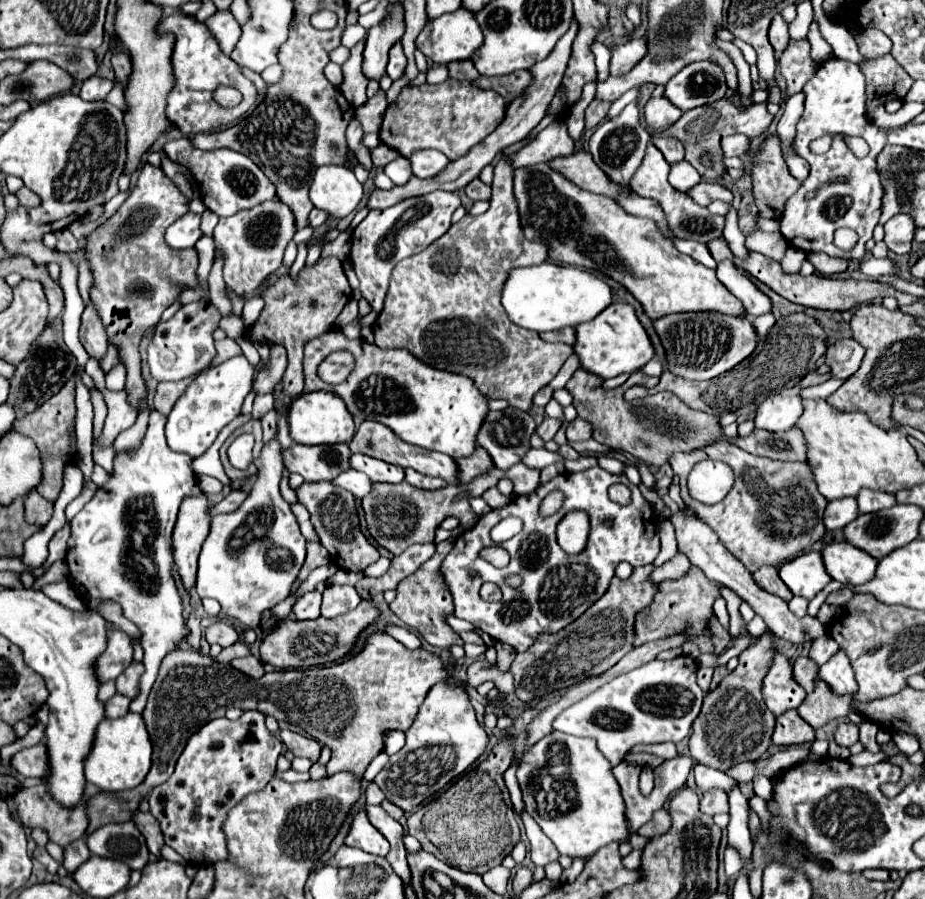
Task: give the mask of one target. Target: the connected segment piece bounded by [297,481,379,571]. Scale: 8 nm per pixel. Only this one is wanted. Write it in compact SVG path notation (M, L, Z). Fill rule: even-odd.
M319 481L319 483L305 483L303 495L297 495L299 503L307 507L311 513L311 523L313 529L321 541L323 547L327 547L333 563L339 569L345 571L363 571L367 565L379 559L379 551L365 539L365 535L359 529L359 517L355 509L355 499L349 491L337 489L329 481Z

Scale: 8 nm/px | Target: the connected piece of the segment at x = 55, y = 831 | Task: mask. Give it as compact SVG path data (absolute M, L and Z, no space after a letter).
M37 785L37 787L31 787L31 789L23 789L19 793L13 795L13 801L15 801L15 807L17 807L17 817L19 821L29 827L29 829L35 829L35 827L41 827L47 831L49 835L49 841L65 847L69 843L73 843L75 839L83 837L85 829L87 829L87 813L85 813L85 803L79 803L75 809L67 809L63 807L61 803L55 803L49 795L47 795L47 789L45 785Z

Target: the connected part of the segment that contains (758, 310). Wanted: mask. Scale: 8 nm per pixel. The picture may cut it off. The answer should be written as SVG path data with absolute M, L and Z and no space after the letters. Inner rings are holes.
M719 263L717 265L717 277L719 281L743 303L745 313L759 317L763 313L771 311L771 301L767 295L763 295L745 273L741 273L733 263Z

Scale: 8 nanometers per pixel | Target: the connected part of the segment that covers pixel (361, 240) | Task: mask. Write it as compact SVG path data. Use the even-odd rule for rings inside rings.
M433 191L421 197L405 199L387 209L369 211L369 215L359 223L359 227L355 227L351 235L351 263L355 265L357 277L361 281L363 297L371 303L373 311L379 313L383 309L383 299L395 265L401 259L423 251L435 239L445 235L451 227L451 215L459 205L461 199L457 193Z

